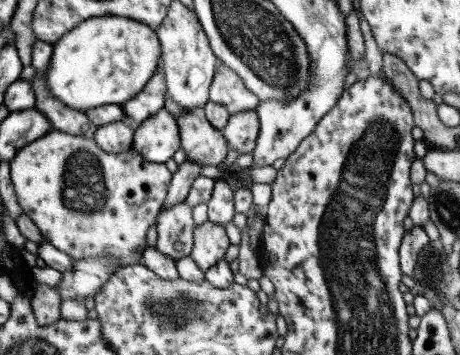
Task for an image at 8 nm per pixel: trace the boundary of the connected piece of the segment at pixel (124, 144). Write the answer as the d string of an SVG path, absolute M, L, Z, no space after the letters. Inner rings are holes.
M124 121L96 126L92 140L103 150L117 153L131 149L133 129Z

